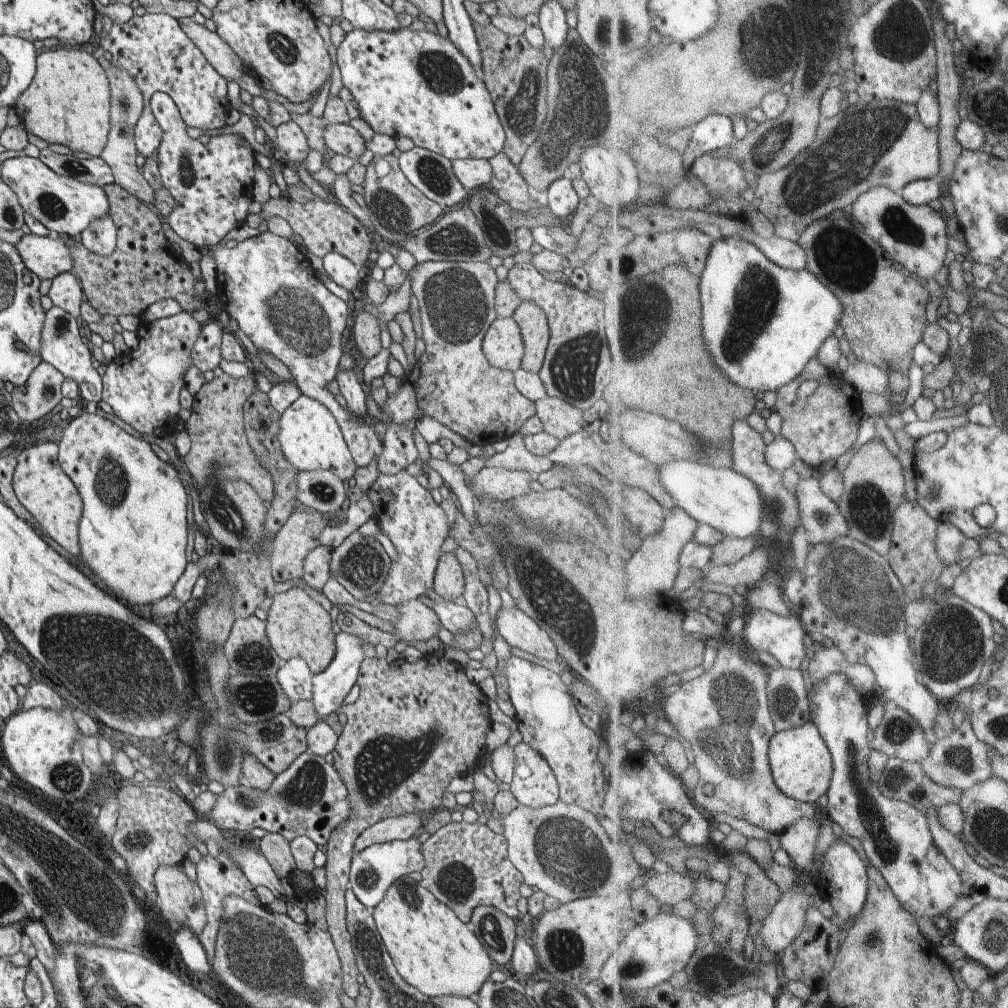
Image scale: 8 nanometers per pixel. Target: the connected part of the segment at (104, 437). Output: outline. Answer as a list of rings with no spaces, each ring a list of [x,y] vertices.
[[[81,413],[78,417],[72,418],[66,430],[62,432],[62,440],[58,443],[58,462],[62,470],[70,477],[74,486],[80,492],[80,498],[83,502],[82,518],[80,518],[80,526],[78,526],[78,542],[80,544],[80,556],[86,563],[86,566],[94,572],[96,578],[100,578],[120,600],[124,600],[125,604],[130,607],[137,606],[140,610],[145,610],[153,603],[162,600],[165,596],[171,594],[174,590],[176,581],[182,576],[185,568],[190,560],[189,551],[191,550],[188,536],[188,512],[186,490],[180,480],[179,472],[176,470],[172,462],[162,461],[150,447],[150,443],[136,438],[124,431],[111,420],[108,420],[97,413]]]

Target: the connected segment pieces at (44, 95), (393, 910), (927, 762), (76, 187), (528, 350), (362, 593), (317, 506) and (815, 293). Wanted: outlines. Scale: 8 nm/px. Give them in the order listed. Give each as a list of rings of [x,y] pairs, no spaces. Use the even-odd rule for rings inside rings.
[[[56,46],[41,50],[30,86],[14,106],[23,126],[34,136],[100,157],[106,148],[110,126],[110,82],[98,60],[82,48]]]
[[[400,877],[373,908],[382,942],[398,974],[427,997],[474,998],[492,974],[492,959],[458,915],[418,881]]]
[[[968,717],[950,738],[936,740],[932,754],[923,761],[923,764],[928,776],[936,782],[949,787],[970,790],[996,776],[992,750],[994,747],[980,740],[979,734],[973,729],[972,718]]]
[[[38,157],[12,158],[2,164],[2,182],[5,182],[16,194],[25,214],[32,214],[54,235],[80,239],[80,236],[92,220],[102,220],[110,214],[108,198],[103,187],[74,178],[58,176]]]
[[[524,300],[516,308],[512,317],[520,326],[524,344],[521,368],[538,373],[545,359],[550,336],[546,314],[538,304]]]
[[[356,531],[350,534],[340,546],[332,548],[332,556],[329,564],[331,576],[354,596],[354,598],[366,598],[368,594],[378,594],[382,588],[392,561],[382,544],[374,537],[363,536]],[[336,574],[336,576],[334,576]]]
[[[324,469],[299,471],[296,476],[298,503],[326,514],[345,509],[349,498],[342,482],[336,474]]]
[[[728,237],[717,240],[714,248],[712,248],[707,269],[704,271],[702,277],[703,281],[701,287],[703,292],[706,340],[708,340],[708,346],[710,346],[710,350],[714,352],[718,364],[730,374],[730,378],[732,378],[734,382],[738,382],[741,386],[752,390],[763,390],[766,392],[768,392],[768,390],[779,391],[783,386],[794,382],[796,378],[802,376],[802,374],[806,372],[810,362],[819,356],[820,351],[824,348],[824,344],[834,336],[834,332],[836,332],[840,326],[843,326],[844,317],[847,315],[844,300],[842,300],[819,275],[810,269],[796,270],[780,266],[780,264],[774,262],[757,243],[742,237]]]

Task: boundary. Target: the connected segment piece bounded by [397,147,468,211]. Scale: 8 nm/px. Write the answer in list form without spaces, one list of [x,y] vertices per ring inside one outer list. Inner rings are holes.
[[[414,147],[408,152],[397,152],[399,166],[428,200],[447,210],[465,204],[468,191],[452,170],[452,161],[431,150]]]

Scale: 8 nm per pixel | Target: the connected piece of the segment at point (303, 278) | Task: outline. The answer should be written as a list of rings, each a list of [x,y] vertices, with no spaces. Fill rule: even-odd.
[[[266,231],[238,242],[233,248],[213,246],[205,250],[211,252],[216,263],[217,297],[224,307],[224,315],[236,320],[238,328],[250,338],[252,344],[262,352],[268,352],[283,362],[292,374],[295,383],[302,395],[321,402],[332,412],[334,420],[338,423],[342,436],[352,453],[357,468],[366,467],[374,458],[382,454],[382,442],[374,432],[374,420],[358,418],[336,400],[334,394],[328,390],[328,383],[336,378],[338,362],[344,349],[342,347],[342,332],[348,324],[348,309],[353,302],[345,302],[338,296],[330,293],[322,281],[316,277],[317,272],[312,268],[305,251],[295,242]]]

